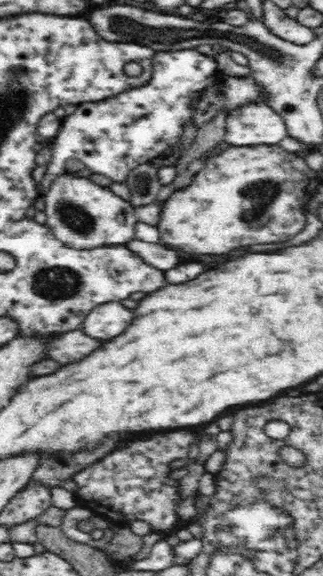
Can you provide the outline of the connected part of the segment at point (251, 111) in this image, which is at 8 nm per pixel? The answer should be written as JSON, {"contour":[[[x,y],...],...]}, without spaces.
{"contour":[[[248,102],[228,110],[226,142],[234,146],[274,145],[287,137],[280,114],[264,102]]]}

